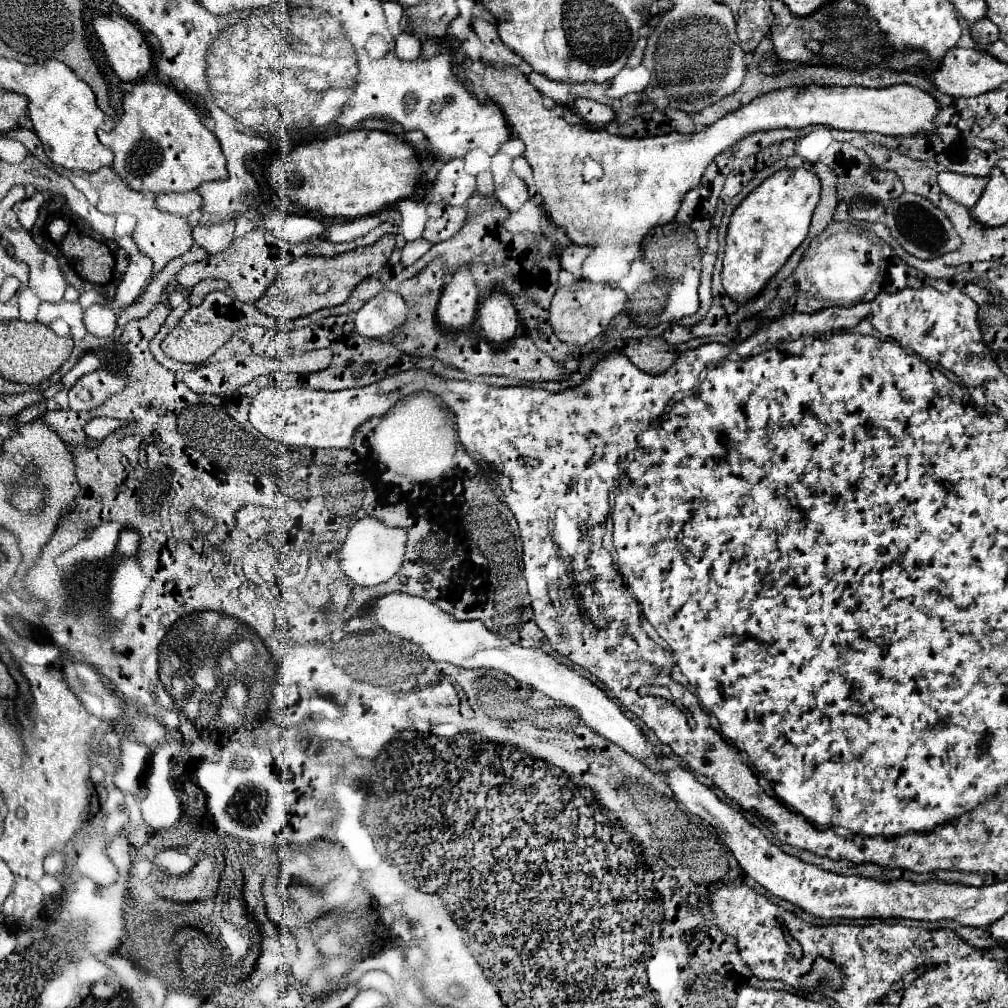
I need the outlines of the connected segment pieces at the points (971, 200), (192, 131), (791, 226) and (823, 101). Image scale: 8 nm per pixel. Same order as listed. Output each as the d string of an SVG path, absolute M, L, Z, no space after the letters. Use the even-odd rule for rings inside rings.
M941 172L939 186L955 202L959 202L967 208L973 208L975 202L979 200L983 188L987 186L987 178L965 176L965 174L955 174L955 172Z
M147 80L135 82L133 98L123 98L123 114L117 120L111 132L97 132L99 142L109 146L115 152L115 160L111 168L129 184L129 188L137 192L153 192L153 194L169 194L169 192L193 192L203 182L225 180L225 156L221 152L219 140L213 132L209 132L197 112L169 86L155 84Z
M779 170L757 186L733 212L727 230L727 248L723 258L723 286L729 296L735 296L739 304L759 296L777 270L789 260L789 256L807 238L811 214L819 202L821 182L805 170Z
M461 56L459 60L459 76L467 84L467 88L477 96L479 102L493 102L505 114L511 124L511 130L517 132L517 138L525 142L525 158L533 168L535 186L547 204L549 218L565 230L573 244L589 244L589 246L617 246L617 254L627 262L641 258L641 240L649 234L651 228L663 226L671 222L679 210L683 196L699 184L705 168L711 160L723 152L725 148L733 146L737 140L759 132L759 130L773 130L773 128L805 128L813 124L837 128L837 130L859 130L859 132L877 132L883 136L923 136L935 134L937 128L937 112L939 102L925 90L899 84L889 88L861 88L861 86L803 86L803 88L783 88L759 96L751 104L739 108L717 120L715 124L695 132L695 134L663 134L653 138L623 138L609 134L607 130L589 130L577 124L569 124L563 116L555 110L547 108L543 96L533 88L523 72L515 66L495 68L491 64L483 64L483 74L471 72L473 60L469 56ZM593 158L603 166L603 176L593 180L583 180L583 160Z

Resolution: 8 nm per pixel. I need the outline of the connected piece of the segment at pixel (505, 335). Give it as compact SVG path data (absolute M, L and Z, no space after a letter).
M493 292L479 308L479 324L487 342L503 344L515 338L519 320L511 298L505 292Z

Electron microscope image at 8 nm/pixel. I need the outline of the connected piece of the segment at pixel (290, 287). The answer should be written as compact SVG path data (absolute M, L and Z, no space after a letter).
M387 234L371 246L357 248L357 250L351 250L351 252L345 252L345 254L339 254L333 258L301 256L281 268L281 272L273 280L271 288L267 288L267 292L261 296L261 300L255 302L255 306L261 312L265 312L267 316L301 318L301 316L313 314L321 308L343 304L351 296L353 288L363 278L379 272L387 264L393 248L395 248L395 238L391 234Z

